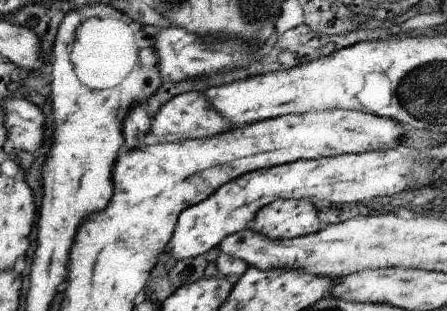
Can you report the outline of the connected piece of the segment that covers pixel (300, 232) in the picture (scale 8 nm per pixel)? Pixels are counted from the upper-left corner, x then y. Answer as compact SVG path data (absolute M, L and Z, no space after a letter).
M280 199L260 209L248 223L248 229L270 241L292 241L314 235L318 231L318 217L316 209L306 201Z

